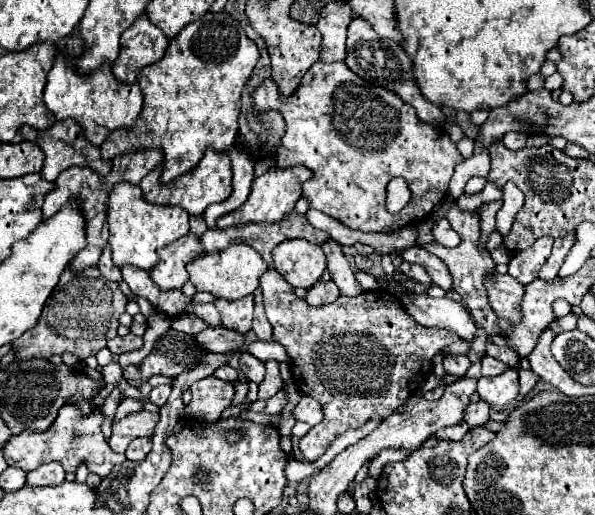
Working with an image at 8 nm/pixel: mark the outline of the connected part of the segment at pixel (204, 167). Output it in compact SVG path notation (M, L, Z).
M207 149L205 155L203 155L203 159L199 161L199 165L195 169L191 169L185 175L179 175L177 179L173 179L169 183L161 183L161 171L163 171L163 165L157 165L139 183L141 189L143 189L143 195L145 195L145 199L149 203L179 205L185 211L189 211L189 215L201 215L207 205L225 201L231 195L231 161L229 161L229 155L225 151Z

